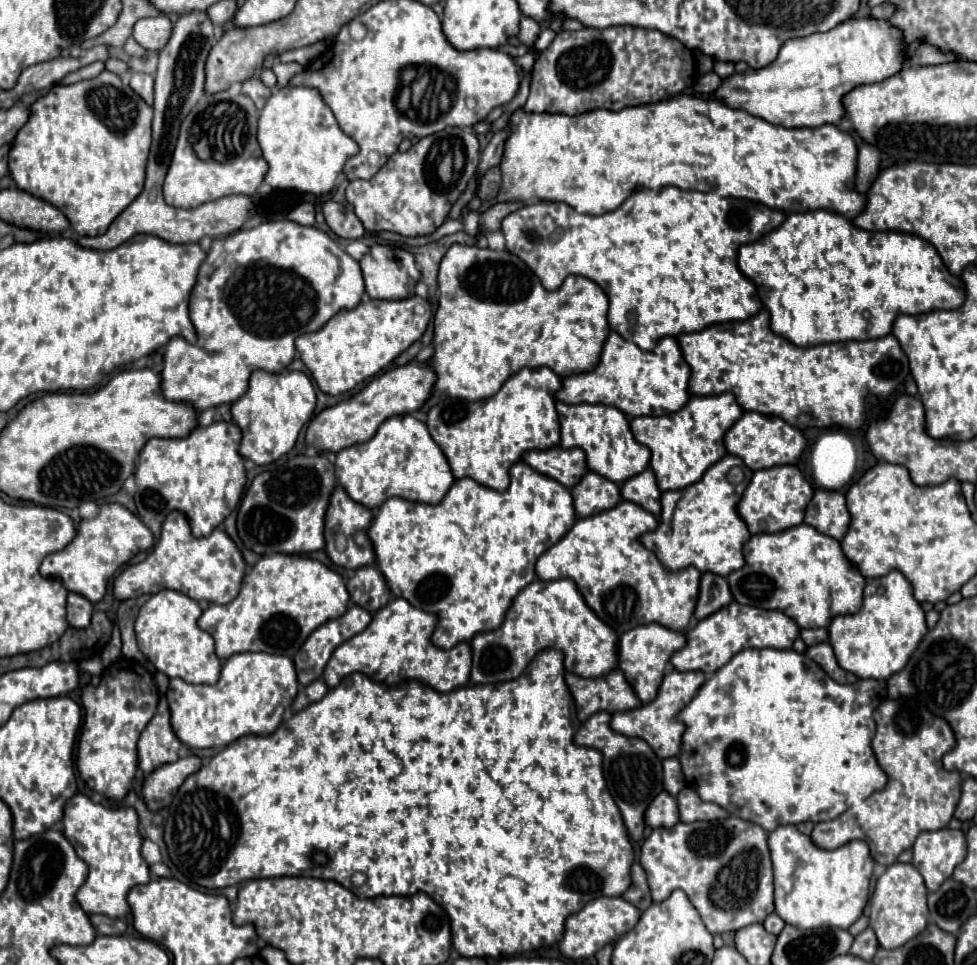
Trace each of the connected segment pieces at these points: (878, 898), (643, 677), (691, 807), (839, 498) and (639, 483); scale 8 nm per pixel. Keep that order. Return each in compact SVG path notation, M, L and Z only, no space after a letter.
M892 863L876 881L872 895L872 915L870 927L876 931L878 943L884 949L896 949L916 937L928 925L928 905L926 887L922 875L912 867L912 863Z
M658 623L640 625L640 627L634 627L634 629L620 635L618 667L624 671L628 683L634 687L634 691L642 703L650 703L656 697L658 687L662 683L662 677L664 677L664 669L666 669L670 657L680 647L684 647L684 643L686 643L686 633L672 631L672 629L662 627Z
M684 787L678 793L678 807L680 807L680 821L692 823L692 821L714 821L714 819L726 819L730 813L724 811L716 803L706 803L698 797L698 793L690 787Z
M816 489L808 509L804 523L816 527L820 533L834 537L838 541L844 539L850 523L850 511L846 507L846 499L842 491L824 491Z
M646 469L634 477L630 477L626 483L622 483L620 487L622 497L626 501L632 501L636 505L640 505L642 509L650 511L652 515L660 515L660 495L662 491L656 491L656 477L652 469Z

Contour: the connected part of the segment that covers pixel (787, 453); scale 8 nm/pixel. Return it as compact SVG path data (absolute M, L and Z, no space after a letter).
M744 413L742 419L738 419L732 429L724 437L728 453L740 457L752 471L770 469L774 465L794 465L798 463L804 447L806 437L800 429L792 427L790 423L784 423L784 419L774 415L760 415L760 413Z

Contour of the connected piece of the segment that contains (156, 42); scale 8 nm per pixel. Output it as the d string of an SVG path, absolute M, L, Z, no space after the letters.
M166 15L140 19L134 25L134 39L148 51L160 51L172 35L172 23Z

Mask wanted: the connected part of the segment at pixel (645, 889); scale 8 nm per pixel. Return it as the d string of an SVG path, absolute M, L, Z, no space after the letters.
M634 863L634 867L632 867L632 885L630 885L630 889L622 897L628 903L636 905L640 911L644 911L644 909L648 909L652 905L646 871L640 867L640 863Z

